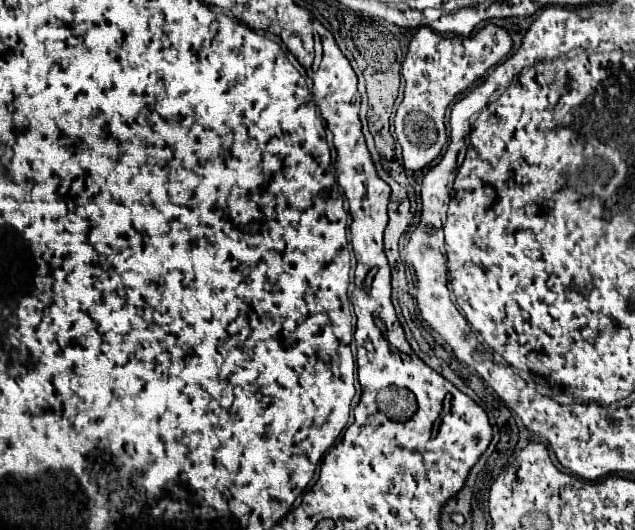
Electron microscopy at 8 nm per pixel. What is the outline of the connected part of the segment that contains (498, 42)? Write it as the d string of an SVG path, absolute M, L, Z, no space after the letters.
M486 24L478 34L468 38L444 36L428 26L414 32L402 64L404 98L398 104L394 118L394 132L402 146L406 170L422 170L440 156L446 144L446 108L458 94L474 86L476 80L480 80L492 66L502 62L512 50L512 44L510 34L496 24Z

